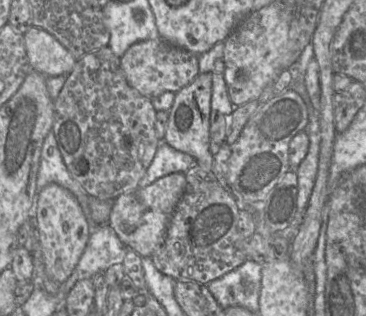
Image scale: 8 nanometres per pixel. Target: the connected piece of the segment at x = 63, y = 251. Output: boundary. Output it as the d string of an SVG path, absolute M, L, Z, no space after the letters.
M56 183L37 191L36 206L37 228L46 272L57 282L63 283L77 266L94 226L74 195Z

